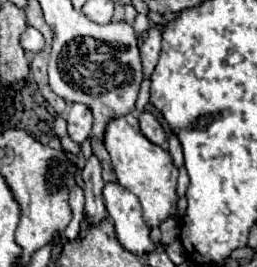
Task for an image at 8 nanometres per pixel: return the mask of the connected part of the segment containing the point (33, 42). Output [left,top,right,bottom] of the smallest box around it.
[20,27,44,53]

